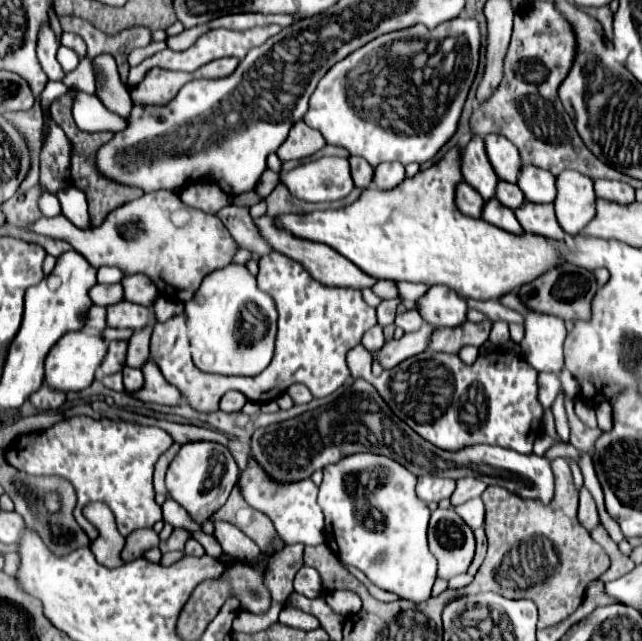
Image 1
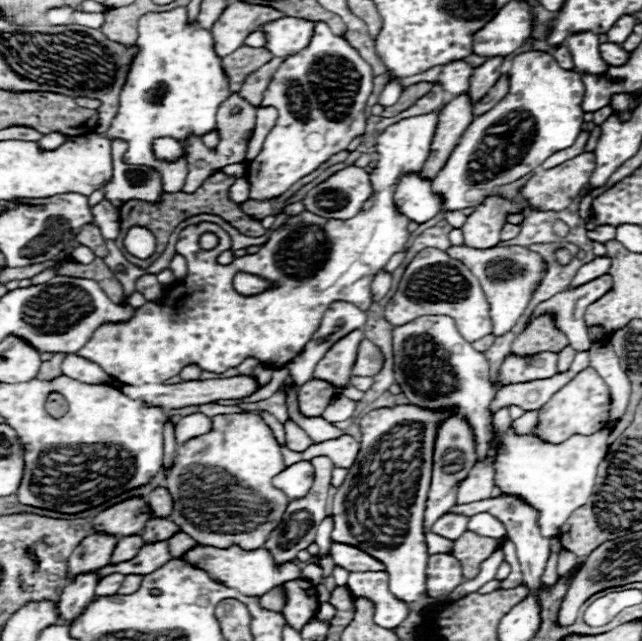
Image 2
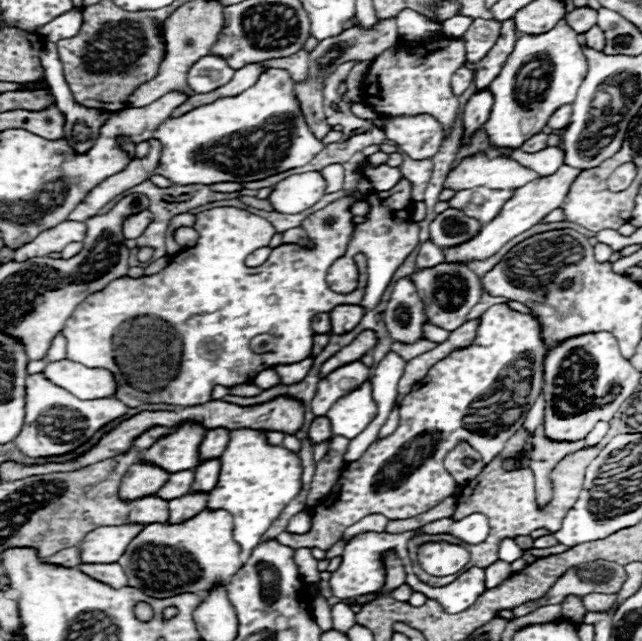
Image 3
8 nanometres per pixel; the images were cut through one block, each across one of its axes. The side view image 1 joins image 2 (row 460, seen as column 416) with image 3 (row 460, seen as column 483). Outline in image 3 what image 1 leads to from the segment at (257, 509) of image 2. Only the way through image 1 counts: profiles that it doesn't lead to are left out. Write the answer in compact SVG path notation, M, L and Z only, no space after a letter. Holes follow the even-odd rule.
M238 428L230 430L230 442L226 446L226 452L220 456L220 476L214 492L208 494L206 508L208 510L226 510L234 516L234 540L242 548L242 558L248 556L262 540L262 534L268 530L268 526L280 516L280 512L298 496L300 492L300 458L296 452L290 452L282 446L272 446L266 440L264 430L250 430L250 428Z

